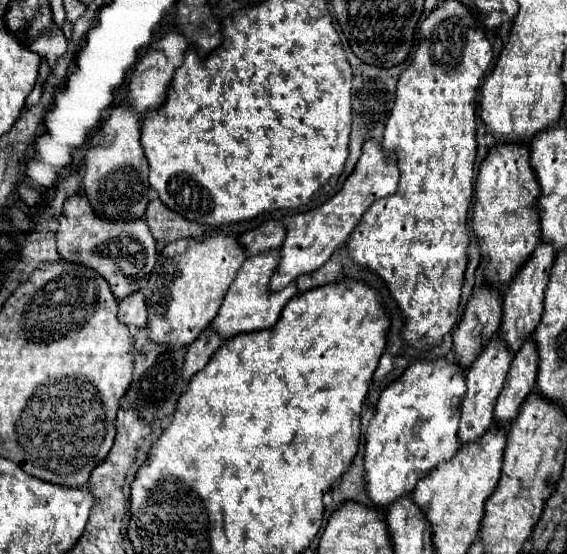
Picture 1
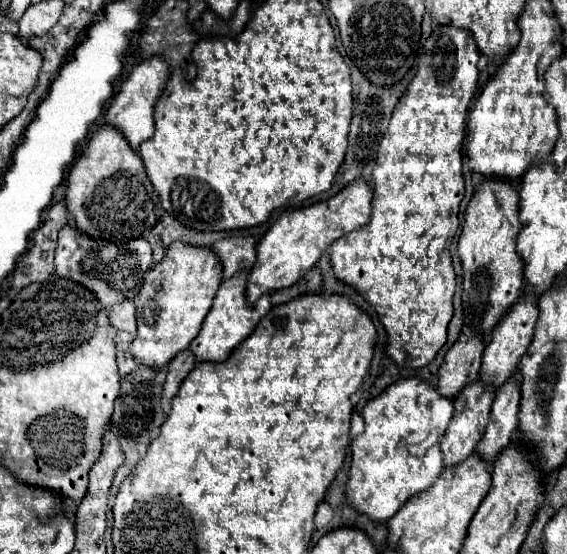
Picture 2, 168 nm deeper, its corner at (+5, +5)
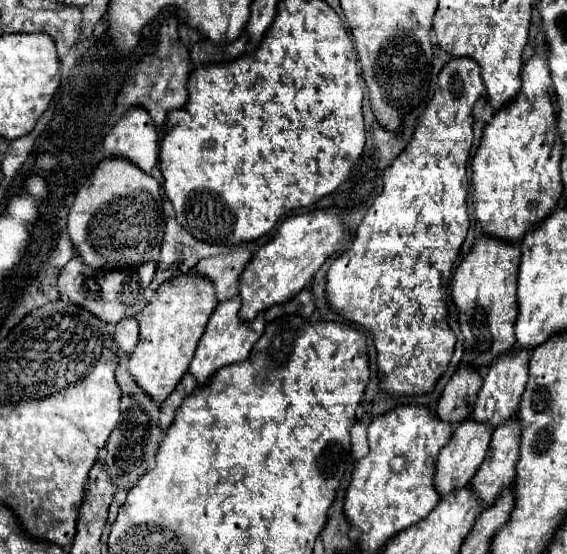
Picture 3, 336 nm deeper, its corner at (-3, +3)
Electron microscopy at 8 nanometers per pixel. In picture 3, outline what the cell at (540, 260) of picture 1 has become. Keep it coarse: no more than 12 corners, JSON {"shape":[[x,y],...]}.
{"shape":[[530,352],[488,366],[472,420],[496,430],[518,414]]}

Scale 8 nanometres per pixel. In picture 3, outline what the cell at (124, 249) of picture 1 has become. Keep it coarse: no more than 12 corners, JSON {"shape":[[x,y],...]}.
{"shape":[[74,256],[60,294],[102,322],[144,310],[154,264],[94,272]]}

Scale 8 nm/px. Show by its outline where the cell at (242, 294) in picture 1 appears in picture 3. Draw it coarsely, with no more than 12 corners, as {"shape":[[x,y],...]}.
{"shape":[[240,298],[214,308],[188,372],[198,388],[246,360],[266,328],[242,322]]}

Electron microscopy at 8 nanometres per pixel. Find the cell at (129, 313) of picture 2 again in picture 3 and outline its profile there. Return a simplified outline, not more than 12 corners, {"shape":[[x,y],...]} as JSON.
{"shape":[[120,320],[114,342],[124,354],[138,344],[138,320]]}

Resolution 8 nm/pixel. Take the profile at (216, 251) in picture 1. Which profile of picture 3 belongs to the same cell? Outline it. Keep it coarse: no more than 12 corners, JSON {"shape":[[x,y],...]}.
{"shape":[[176,274],[138,316],[128,372],[162,404],[188,372],[216,304]]}

